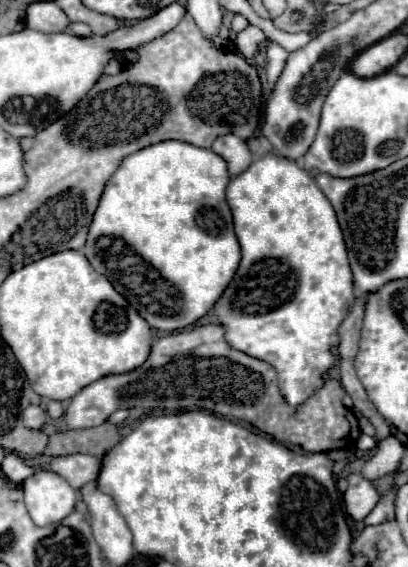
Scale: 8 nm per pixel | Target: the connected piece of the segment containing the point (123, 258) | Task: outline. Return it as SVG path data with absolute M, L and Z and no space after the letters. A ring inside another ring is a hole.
M166 140L134 152L106 184L82 252L92 268L110 280L150 328L174 332L198 322L232 282L240 264L240 244L224 196L228 182L226 162L218 154L188 142Z

